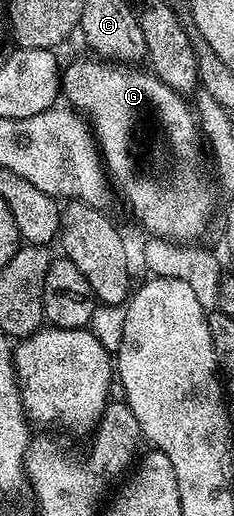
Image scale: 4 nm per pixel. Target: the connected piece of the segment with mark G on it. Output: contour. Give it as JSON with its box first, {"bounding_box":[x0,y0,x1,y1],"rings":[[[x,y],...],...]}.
{"bounding_box":[62,55,217,243],"rings":[[[95,55],[80,57],[62,69],[62,97],[73,110],[86,118],[100,151],[110,185],[120,192],[132,217],[145,229],[149,238],[177,243],[196,243],[203,235],[212,208],[216,205],[217,186],[204,170],[200,154],[201,126],[193,106],[174,92],[155,73],[128,63],[109,63]]]}

